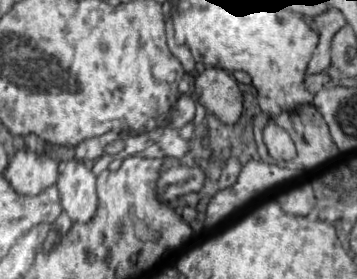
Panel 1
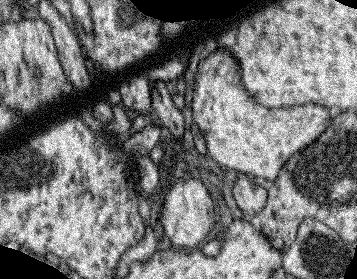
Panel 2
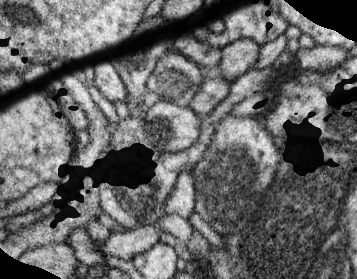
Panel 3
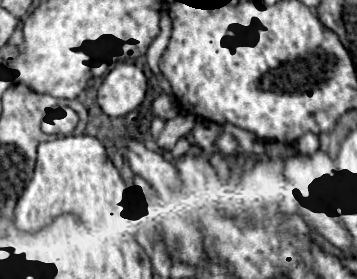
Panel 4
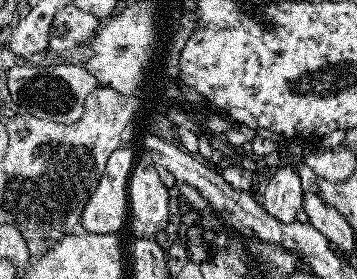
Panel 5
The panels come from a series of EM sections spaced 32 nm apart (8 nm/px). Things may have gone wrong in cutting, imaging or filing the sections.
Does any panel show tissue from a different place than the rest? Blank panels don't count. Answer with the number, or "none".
3

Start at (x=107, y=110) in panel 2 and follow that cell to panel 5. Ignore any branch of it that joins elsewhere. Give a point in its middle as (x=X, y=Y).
(x=263, y=147)

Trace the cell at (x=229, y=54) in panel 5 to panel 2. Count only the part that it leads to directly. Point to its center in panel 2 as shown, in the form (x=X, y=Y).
(x=36, y=183)

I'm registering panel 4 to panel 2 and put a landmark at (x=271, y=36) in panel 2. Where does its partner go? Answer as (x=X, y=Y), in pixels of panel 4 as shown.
(x=97, y=270)

